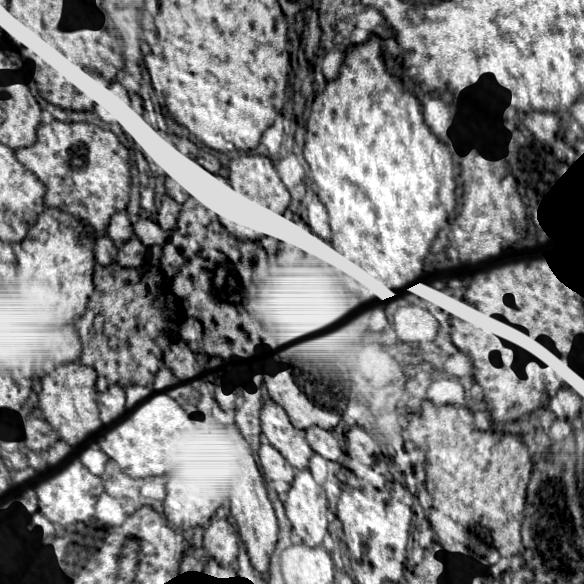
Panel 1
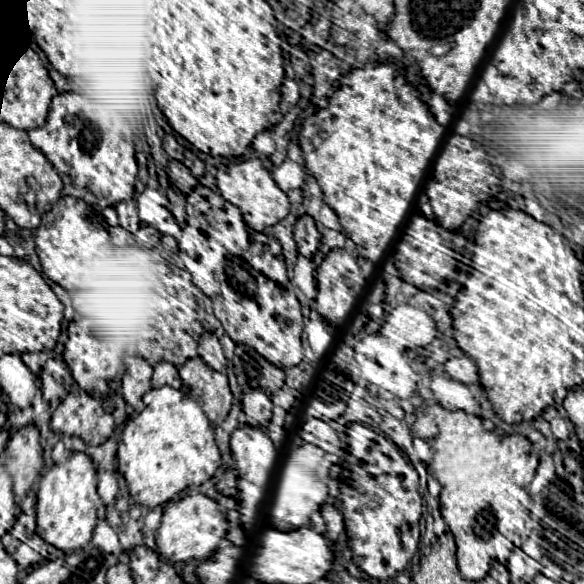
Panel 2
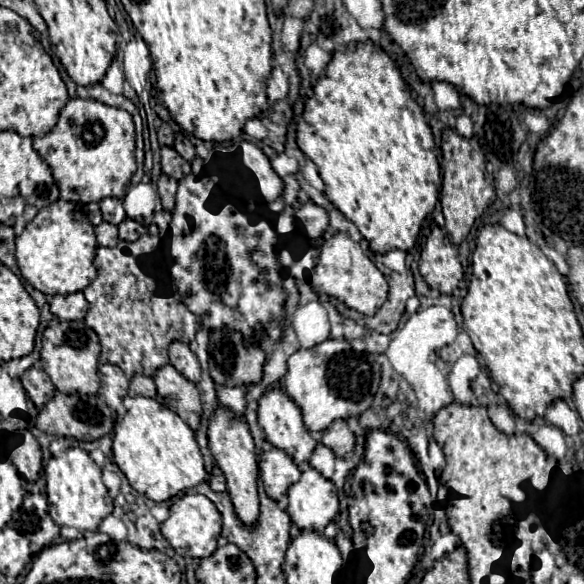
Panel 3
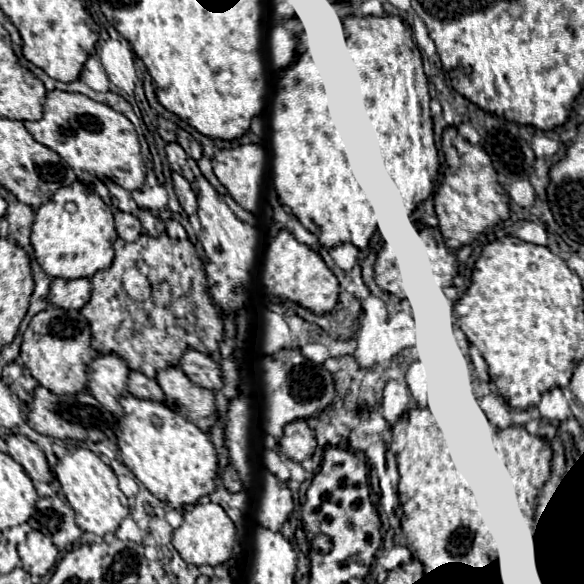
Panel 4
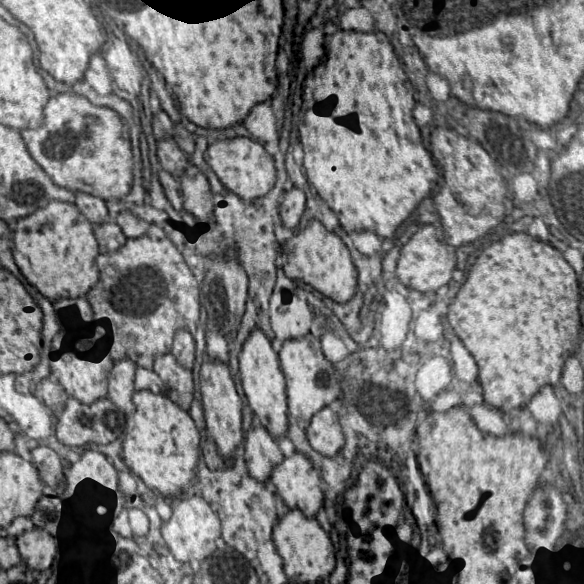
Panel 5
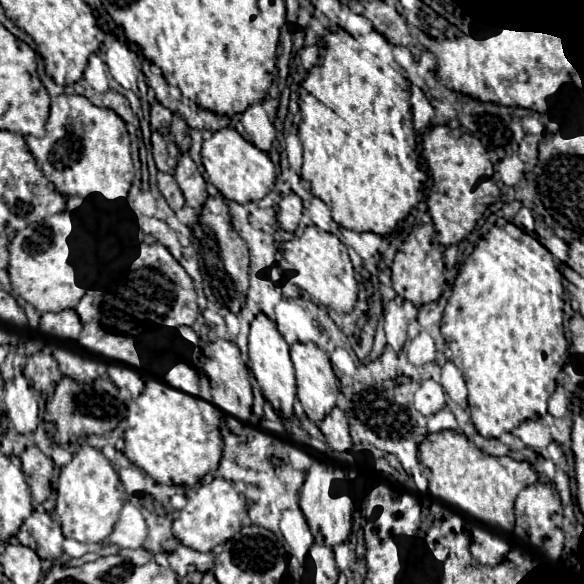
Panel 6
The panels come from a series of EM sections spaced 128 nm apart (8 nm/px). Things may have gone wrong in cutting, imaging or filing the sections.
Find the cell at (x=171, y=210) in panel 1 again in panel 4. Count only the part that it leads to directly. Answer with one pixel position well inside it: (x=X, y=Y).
(x=184, y=192)

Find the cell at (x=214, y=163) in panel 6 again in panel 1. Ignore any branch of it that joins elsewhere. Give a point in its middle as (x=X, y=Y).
(x=261, y=195)

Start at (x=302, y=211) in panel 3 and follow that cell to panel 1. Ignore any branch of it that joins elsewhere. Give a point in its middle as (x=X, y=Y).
(x=290, y=254)

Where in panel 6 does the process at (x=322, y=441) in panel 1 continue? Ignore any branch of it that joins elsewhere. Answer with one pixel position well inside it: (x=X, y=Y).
(x=336, y=431)

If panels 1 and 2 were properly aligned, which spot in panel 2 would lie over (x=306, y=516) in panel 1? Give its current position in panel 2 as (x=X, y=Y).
(x=281, y=514)

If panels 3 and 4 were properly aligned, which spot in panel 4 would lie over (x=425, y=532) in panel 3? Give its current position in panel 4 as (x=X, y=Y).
(x=380, y=543)

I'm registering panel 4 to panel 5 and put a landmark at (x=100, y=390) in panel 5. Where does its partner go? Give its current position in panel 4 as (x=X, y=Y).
(x=76, y=378)

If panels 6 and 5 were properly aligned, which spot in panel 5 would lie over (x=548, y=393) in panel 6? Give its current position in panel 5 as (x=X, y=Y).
(x=559, y=361)

